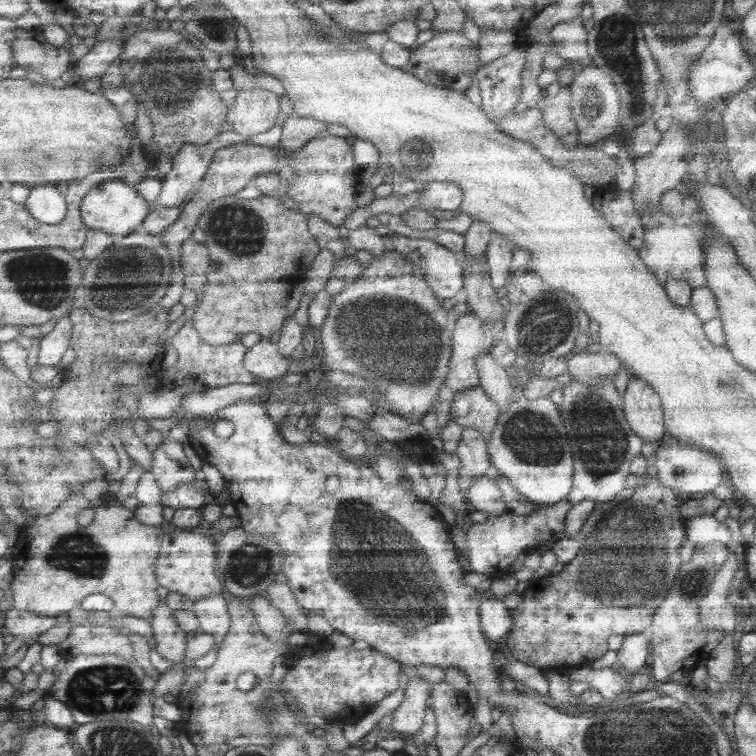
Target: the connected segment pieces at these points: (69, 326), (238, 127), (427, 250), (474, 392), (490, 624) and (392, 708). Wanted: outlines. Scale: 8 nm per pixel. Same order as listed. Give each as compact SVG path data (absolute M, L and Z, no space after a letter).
M65 316L61 322L57 322L53 332L49 332L47 336L41 338L39 360L37 360L39 366L55 368L61 362L61 358L65 356L65 352L71 348L73 332L75 332L75 324L71 322L71 316Z
M245 90L237 92L237 100L229 106L229 124L233 126L233 132L237 132L243 140L251 140L255 136L267 134L277 124L281 124L281 98L273 94L271 90Z
M397 234L387 236L393 240L395 252L405 254L409 262L425 272L433 292L441 300L449 302L465 288L465 254L453 254L433 240L411 240Z
M481 386L469 388L457 396L451 396L451 422L463 428L475 428L481 434L491 436L501 418L501 408L491 400Z
M483 600L481 604L481 626L489 642L497 642L511 634L515 620L513 610L509 610L501 600Z
M401 686L397 692L393 692L391 696L387 696L385 700L381 700L379 704L375 704L371 708L371 712L363 718L363 720L355 720L353 724L345 726L345 738L347 742L351 744L357 744L361 738L365 738L371 730L379 728L379 720L383 720L383 716L389 716L389 714L395 714L397 708L405 702L405 696L407 696L407 690L405 686Z

